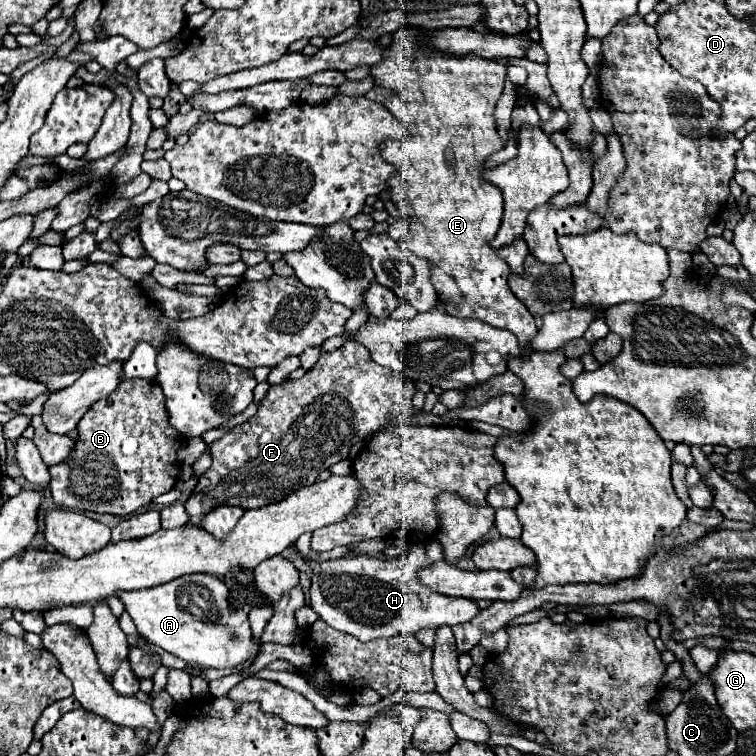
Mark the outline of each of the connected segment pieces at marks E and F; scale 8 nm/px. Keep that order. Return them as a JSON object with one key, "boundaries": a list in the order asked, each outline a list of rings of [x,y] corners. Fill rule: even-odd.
{"boundaries":[[[[402,25],[402,27],[394,33],[392,45],[384,51],[382,61],[370,67],[370,75],[372,75],[374,83],[380,85],[380,87],[388,87],[390,91],[394,91],[394,93],[390,93],[390,95],[384,99],[382,105],[384,105],[394,117],[398,117],[398,121],[404,125],[404,129],[406,129],[406,133],[408,133],[404,139],[396,139],[396,141],[394,141],[394,139],[386,139],[386,141],[382,141],[380,147],[378,147],[382,159],[384,159],[386,163],[392,163],[392,165],[396,167],[396,171],[398,171],[396,175],[392,175],[392,177],[388,179],[388,187],[386,187],[386,189],[390,191],[394,205],[400,209],[402,219],[408,223],[408,233],[400,239],[400,245],[402,245],[406,251],[412,251],[414,255],[424,257],[424,259],[430,261],[430,265],[432,265],[432,277],[430,277],[430,281],[432,281],[432,285],[434,285],[434,289],[436,289],[436,293],[438,293],[438,299],[440,299],[440,303],[444,305],[444,311],[446,311],[448,315],[456,315],[456,317],[462,317],[462,319],[480,319],[480,321],[484,321],[484,323],[488,323],[488,325],[494,325],[494,327],[500,327],[500,329],[508,329],[510,333],[514,333],[514,335],[518,337],[520,349],[528,349],[530,339],[538,333],[536,323],[534,323],[534,317],[532,317],[532,313],[526,309],[526,305],[522,305],[522,301],[518,301],[516,295],[508,289],[510,267],[508,267],[508,265],[496,255],[496,251],[486,243],[486,239],[492,239],[492,237],[496,235],[498,227],[500,227],[500,221],[502,221],[502,207],[504,207],[502,191],[500,191],[496,185],[490,185],[490,183],[482,177],[482,173],[484,173],[484,163],[486,163],[486,159],[488,159],[492,153],[496,153],[496,151],[500,151],[500,149],[504,147],[504,143],[502,143],[502,139],[500,139],[500,135],[498,135],[498,125],[496,125],[496,119],[494,119],[494,107],[496,107],[496,103],[498,103],[498,99],[500,99],[500,95],[502,95],[508,67],[506,67],[506,65],[500,65],[498,61],[488,61],[488,59],[478,57],[478,55],[456,57],[456,55],[432,51],[432,49],[428,49],[428,39],[424,39],[424,35],[428,35],[426,31],[430,31],[430,29],[418,29],[418,27],[410,27],[410,25],[404,27],[404,25]]],[[[346,341],[342,349],[324,353],[312,369],[300,379],[286,379],[280,385],[270,387],[260,401],[258,413],[246,423],[228,431],[222,439],[208,445],[212,455],[212,467],[198,479],[196,489],[186,501],[190,523],[200,525],[204,513],[218,505],[238,505],[242,509],[256,509],[276,501],[282,501],[290,493],[316,483],[318,475],[334,463],[348,457],[350,447],[376,433],[382,425],[396,417],[412,417],[412,397],[415,384],[403,373],[376,365],[362,345]]]]}

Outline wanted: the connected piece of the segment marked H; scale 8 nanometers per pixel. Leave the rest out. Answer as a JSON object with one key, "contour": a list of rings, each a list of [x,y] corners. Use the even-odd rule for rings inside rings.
{"contour":[[[414,545],[402,559],[394,561],[380,561],[368,555],[352,555],[328,561],[316,561],[310,557],[302,559],[308,561],[312,569],[312,609],[330,627],[348,633],[360,641],[390,637],[402,631],[416,633],[422,627],[452,627],[458,623],[472,621],[480,613],[476,601],[444,597],[440,593],[436,595],[436,591],[422,587],[416,581],[416,573],[428,567],[428,563],[432,563],[426,557],[426,549],[422,545]]]}

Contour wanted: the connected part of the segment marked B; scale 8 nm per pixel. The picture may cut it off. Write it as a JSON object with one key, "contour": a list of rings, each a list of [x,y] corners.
{"contour":[[[134,377],[134,379],[122,381],[120,387],[110,397],[96,401],[84,413],[76,429],[78,429],[78,441],[68,461],[62,461],[48,469],[52,477],[50,491],[54,497],[54,503],[60,509],[94,511],[94,513],[110,513],[110,515],[126,517],[136,509],[140,509],[142,505],[148,505],[154,497],[174,489],[180,475],[180,463],[176,453],[182,447],[182,437],[168,423],[164,395],[160,393],[160,385],[156,385],[154,379],[142,381]]]}

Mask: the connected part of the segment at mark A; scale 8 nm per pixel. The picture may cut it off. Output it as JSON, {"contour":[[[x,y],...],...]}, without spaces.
{"contour":[[[196,573],[150,589],[120,591],[118,599],[124,603],[126,613],[132,617],[144,639],[188,661],[190,665],[226,669],[256,657],[260,651],[260,647],[252,641],[248,617],[242,611],[230,609],[228,589],[218,577]]]}

